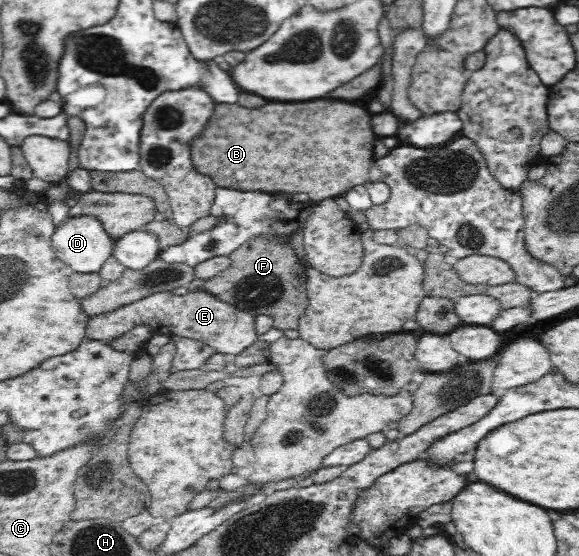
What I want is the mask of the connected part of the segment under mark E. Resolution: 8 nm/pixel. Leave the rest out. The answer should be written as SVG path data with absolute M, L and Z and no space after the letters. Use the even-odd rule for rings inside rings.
M198 289L186 295L175 295L170 291L153 292L152 295L144 296L144 299L122 304L113 311L101 312L88 320L85 337L108 343L140 325L148 326L151 333L179 335L202 341L224 355L242 353L258 341L259 336L253 315L219 300L210 292Z

